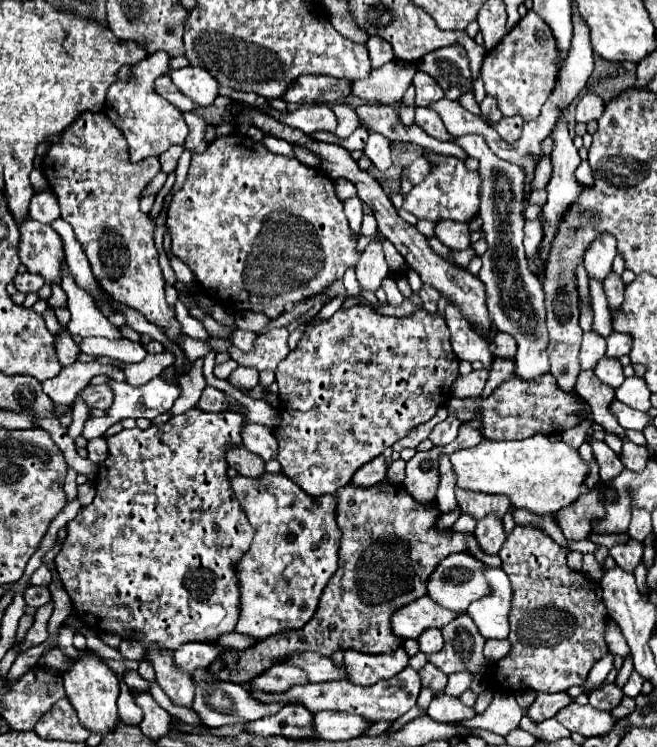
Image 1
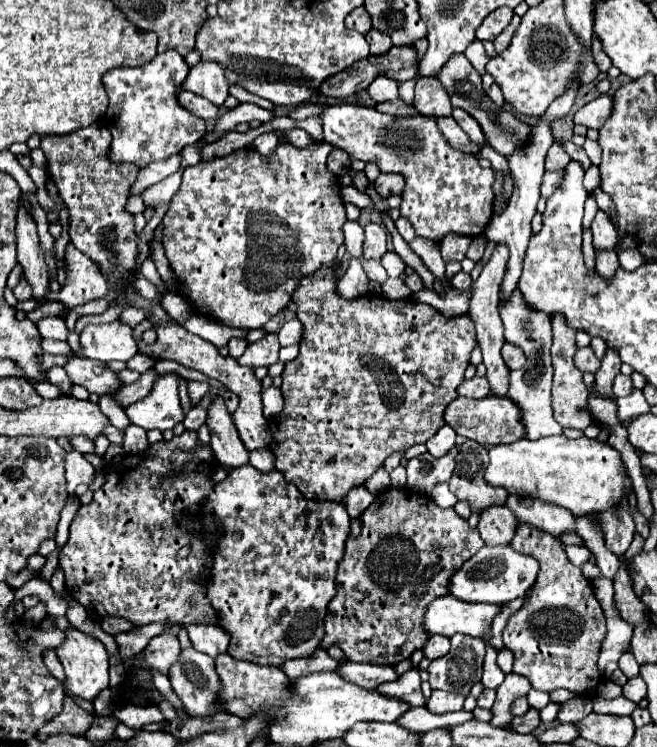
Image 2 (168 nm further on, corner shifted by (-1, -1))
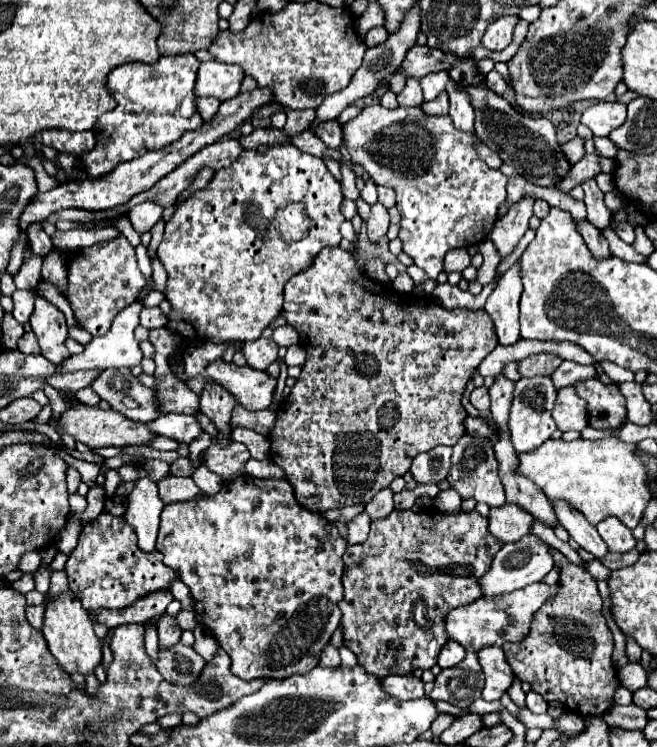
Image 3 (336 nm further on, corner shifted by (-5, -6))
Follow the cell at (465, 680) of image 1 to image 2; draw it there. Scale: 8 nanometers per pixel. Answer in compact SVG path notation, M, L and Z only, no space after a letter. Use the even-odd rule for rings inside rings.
M432 691L432 697L426 703L426 709L442 715L442 713L450 713L450 711L460 711L464 705L464 697L462 695L454 695L454 693L446 693L446 691Z

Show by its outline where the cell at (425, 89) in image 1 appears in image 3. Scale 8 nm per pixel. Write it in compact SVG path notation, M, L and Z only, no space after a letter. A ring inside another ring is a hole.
M448 92L438 94L434 100L424 102L420 108L422 108L424 114L428 114L428 116L446 116L446 114L448 114Z

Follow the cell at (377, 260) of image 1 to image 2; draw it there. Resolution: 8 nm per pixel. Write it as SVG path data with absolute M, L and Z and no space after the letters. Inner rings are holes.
M368 223L364 227L364 257L380 259L386 253L386 231L376 223Z

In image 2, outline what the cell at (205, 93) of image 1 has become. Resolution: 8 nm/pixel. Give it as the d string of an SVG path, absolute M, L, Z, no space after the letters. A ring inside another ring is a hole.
M200 61L194 65L184 81L184 89L206 97L214 105L222 105L228 97L228 79L224 75L224 65L216 61Z

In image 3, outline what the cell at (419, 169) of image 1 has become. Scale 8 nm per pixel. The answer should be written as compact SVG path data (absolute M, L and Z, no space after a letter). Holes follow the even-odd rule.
M378 186L378 202L382 206L386 206L386 208L394 206L396 204L396 192L392 188L388 188L388 186Z

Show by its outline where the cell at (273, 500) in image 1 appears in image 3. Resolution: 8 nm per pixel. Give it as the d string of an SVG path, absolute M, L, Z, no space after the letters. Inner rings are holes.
M248 474L238 476L236 480L230 480L222 486L222 490L214 496L202 496L202 498L194 498L188 502L176 502L176 504L168 504L162 510L162 518L160 518L160 532L158 532L158 542L156 548L160 548L160 552L164 552L164 562L180 572L182 582L190 588L194 600L196 600L196 616L200 620L200 624L204 624L220 642L222 650L228 652L228 656L232 658L232 674L244 678L244 680L252 680L252 678L288 678L292 674L304 674L308 670L312 670L318 660L320 660L320 652L322 648L328 644L330 636L334 634L334 630L340 626L340 618L342 612L338 608L338 602L342 600L342 572L344 572L344 562L342 562L342 554L348 548L348 542L340 536L338 526L330 520L326 520L322 514L310 512L304 506L300 506L294 498L292 486L288 484L288 480L278 480L278 478L254 478Z

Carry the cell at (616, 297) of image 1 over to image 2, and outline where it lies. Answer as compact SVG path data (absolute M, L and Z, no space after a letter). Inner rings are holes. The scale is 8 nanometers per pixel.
M596 251L596 273L610 279L616 273L618 257L616 251Z

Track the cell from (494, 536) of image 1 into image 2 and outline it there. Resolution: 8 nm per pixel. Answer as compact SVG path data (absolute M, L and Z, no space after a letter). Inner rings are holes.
M488 507L488 511L480 513L480 535L486 545L506 545L512 541L518 527L516 515L506 507Z

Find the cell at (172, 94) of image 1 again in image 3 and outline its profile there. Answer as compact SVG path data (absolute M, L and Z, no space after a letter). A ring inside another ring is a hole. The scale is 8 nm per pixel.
M196 98L198 114L200 114L204 120L210 120L210 118L218 112L218 106L220 106L220 100L216 100L216 98Z

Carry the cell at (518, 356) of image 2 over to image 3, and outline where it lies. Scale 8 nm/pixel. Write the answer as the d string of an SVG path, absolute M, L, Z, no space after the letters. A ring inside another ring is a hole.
M534 354L518 362L518 372L524 378L532 378L536 374L552 374L560 366L560 358L554 354Z

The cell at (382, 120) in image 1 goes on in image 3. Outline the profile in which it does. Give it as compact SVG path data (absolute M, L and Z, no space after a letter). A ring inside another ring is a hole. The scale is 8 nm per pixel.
M408 80L406 88L398 94L398 106L420 106L422 104L422 88L418 80Z

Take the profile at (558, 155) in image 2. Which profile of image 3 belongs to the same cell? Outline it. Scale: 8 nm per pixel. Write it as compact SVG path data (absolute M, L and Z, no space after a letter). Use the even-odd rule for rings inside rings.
M574 138L574 140L566 142L566 144L562 144L562 152L564 152L564 156L566 156L566 160L570 164L576 164L578 160L582 160L582 156L584 156L582 144L584 144L582 138Z

